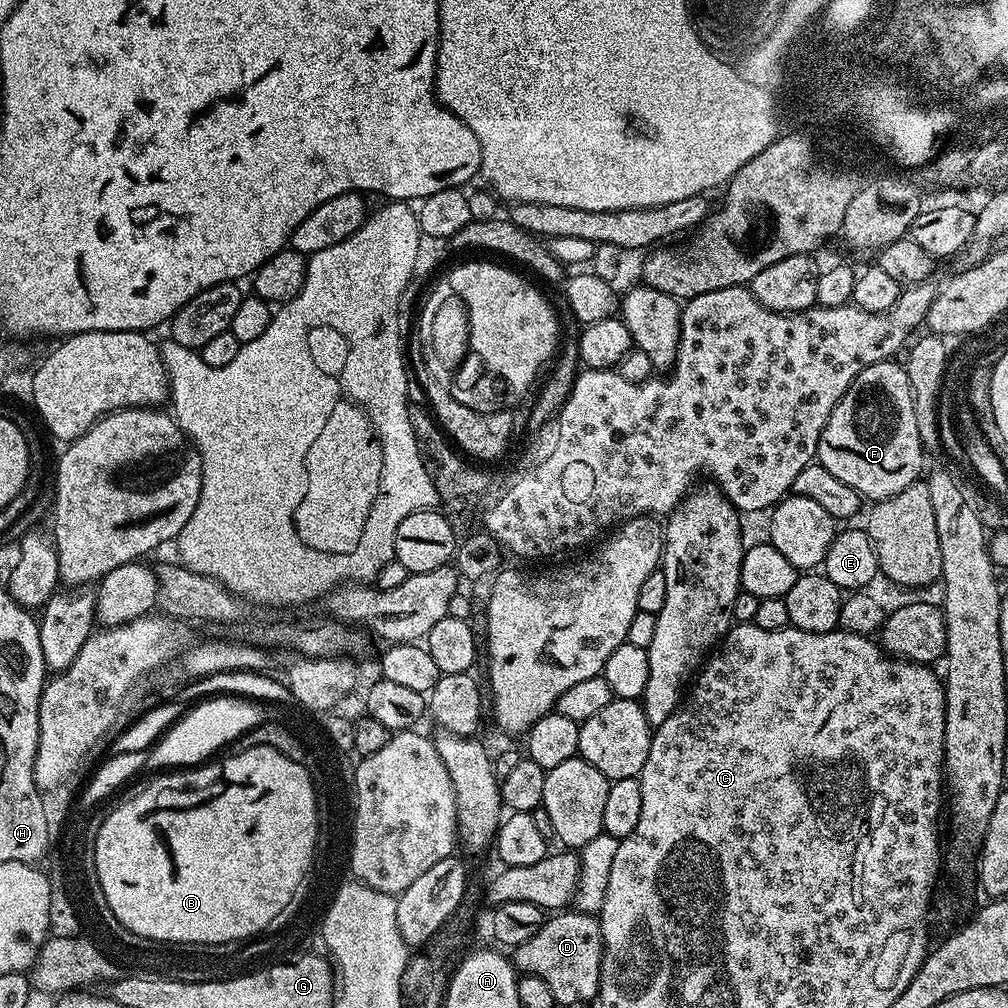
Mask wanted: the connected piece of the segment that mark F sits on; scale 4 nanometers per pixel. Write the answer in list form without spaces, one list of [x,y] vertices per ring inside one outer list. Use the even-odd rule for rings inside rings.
[[[892,359],[866,366],[850,382],[846,394],[834,406],[816,447],[818,463],[868,502],[890,498],[921,479],[924,455],[926,449],[914,418],[908,375],[903,364]]]

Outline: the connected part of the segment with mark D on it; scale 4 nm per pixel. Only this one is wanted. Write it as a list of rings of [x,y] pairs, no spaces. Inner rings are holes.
[[[560,910],[549,915],[543,926],[527,942],[511,953],[510,959],[523,975],[542,978],[554,990],[557,1005],[584,1004],[600,995],[602,970],[602,930],[595,915],[577,910]]]

